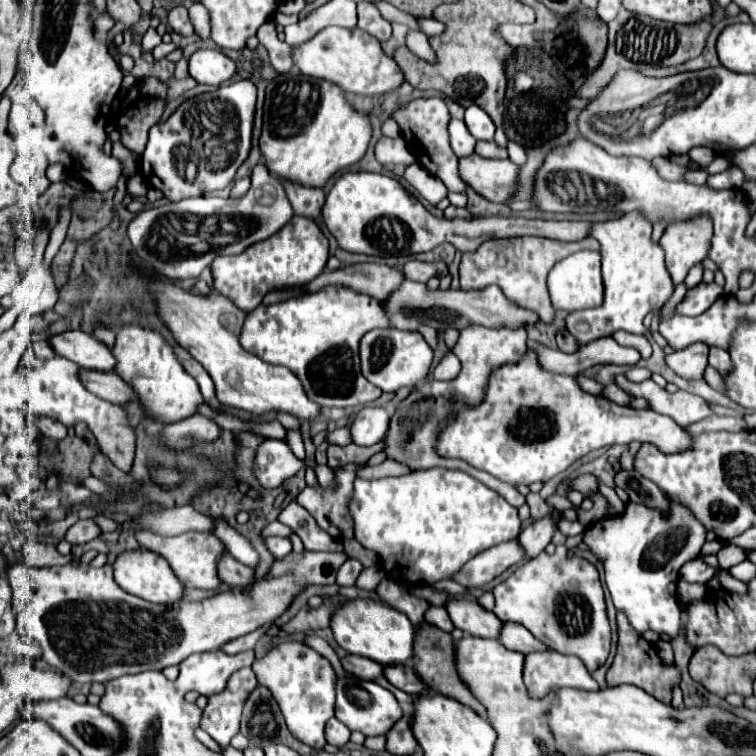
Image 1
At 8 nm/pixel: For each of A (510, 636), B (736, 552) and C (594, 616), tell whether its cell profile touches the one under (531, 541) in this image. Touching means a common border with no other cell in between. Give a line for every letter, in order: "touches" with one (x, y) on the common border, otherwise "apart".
A: apart
B: apart
C: touches (535, 556)

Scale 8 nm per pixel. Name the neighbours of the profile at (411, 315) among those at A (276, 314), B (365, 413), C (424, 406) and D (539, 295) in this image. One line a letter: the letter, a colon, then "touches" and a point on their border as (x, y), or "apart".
A: touches (386, 313)
B: apart
C: touches (492, 327)
D: touches (505, 295)

